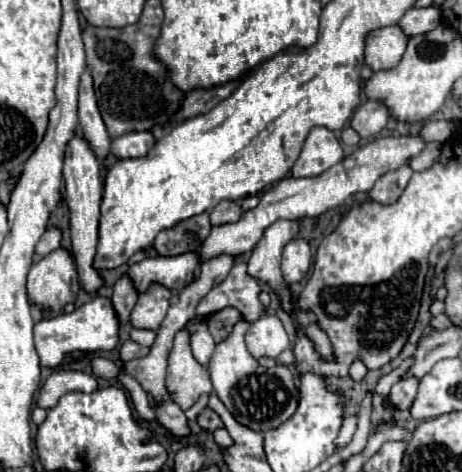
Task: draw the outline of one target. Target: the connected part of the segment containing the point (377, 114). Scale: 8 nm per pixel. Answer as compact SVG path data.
M366 100L352 116L350 120L350 126L362 136L362 138L368 138L368 136L376 136L388 122L390 114L388 114L388 108L382 100Z

